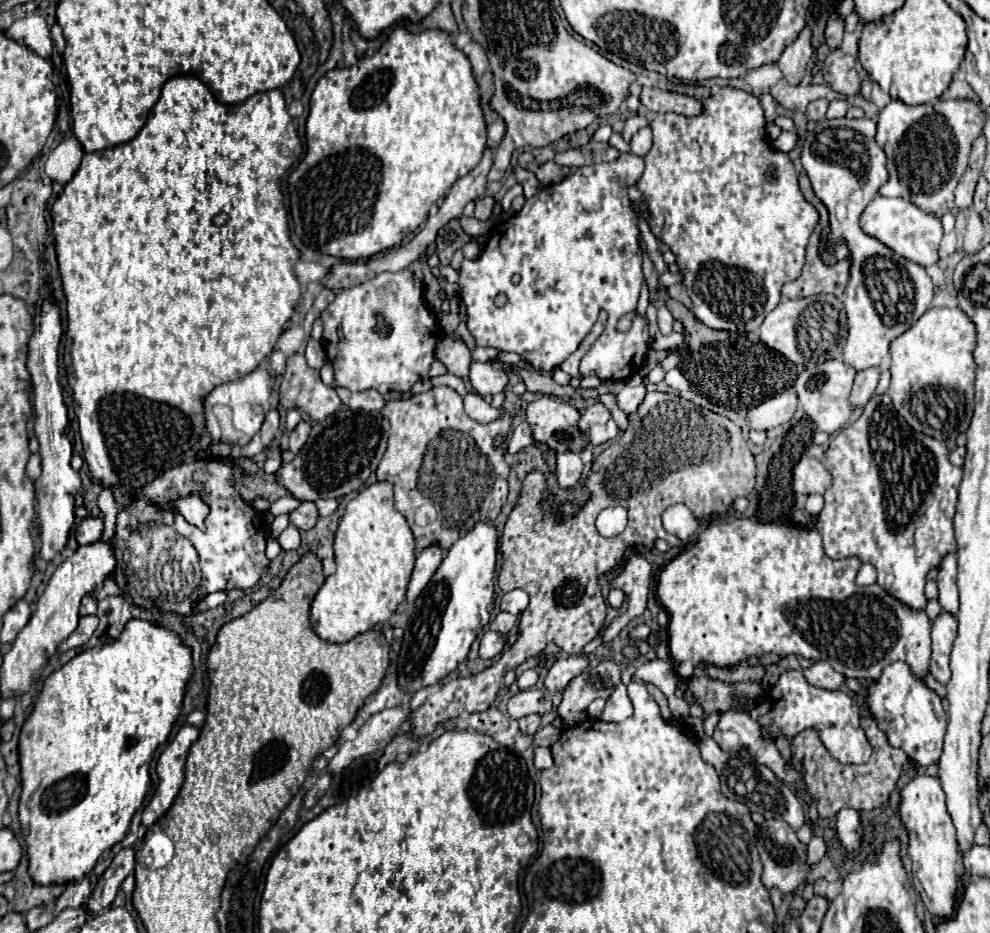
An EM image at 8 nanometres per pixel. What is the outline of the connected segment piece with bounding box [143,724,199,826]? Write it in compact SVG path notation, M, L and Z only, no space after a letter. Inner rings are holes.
M183 724L177 732L177 736L165 746L157 760L157 776L159 784L151 798L151 802L143 810L143 824L151 826L159 816L163 816L169 806L173 804L175 796L179 794L179 788L185 778L185 760L189 754L191 744L197 740L199 730L191 724Z

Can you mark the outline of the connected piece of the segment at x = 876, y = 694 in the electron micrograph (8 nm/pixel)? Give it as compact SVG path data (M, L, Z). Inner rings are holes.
M897 660L889 664L881 676L865 688L863 706L873 714L877 726L885 732L889 744L893 748L901 748L917 766L929 766L939 762L943 752L943 736L947 728L947 716L941 704L941 698L927 688L927 684L913 676L911 668Z

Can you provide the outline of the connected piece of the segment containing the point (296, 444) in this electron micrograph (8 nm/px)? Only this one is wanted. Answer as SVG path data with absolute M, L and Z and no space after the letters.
M299 422L297 428L291 432L291 436L289 436L289 450L291 450L293 454L297 454L297 452L301 450L301 446L305 444L309 432L311 432L309 422Z

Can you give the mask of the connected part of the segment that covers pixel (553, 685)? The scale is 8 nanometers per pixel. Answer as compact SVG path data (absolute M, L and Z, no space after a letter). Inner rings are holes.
M563 656L559 658L545 676L543 684L549 692L561 692L577 674L581 674L589 666L587 656Z

